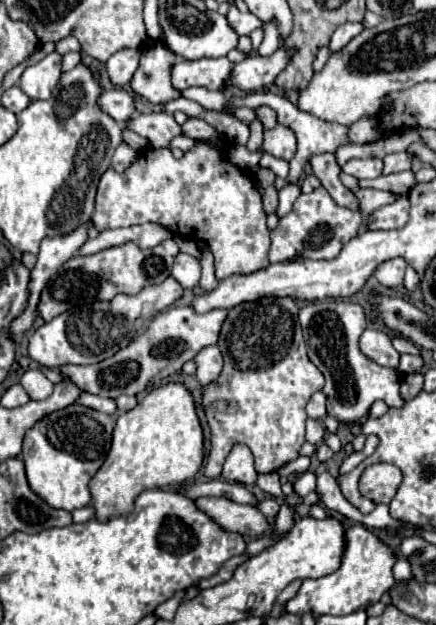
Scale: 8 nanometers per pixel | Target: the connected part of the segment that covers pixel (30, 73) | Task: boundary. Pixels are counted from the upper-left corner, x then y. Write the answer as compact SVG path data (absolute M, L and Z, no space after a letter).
M51 52L33 66L27 66L19 78L19 88L31 100L47 100L61 76L61 54Z

